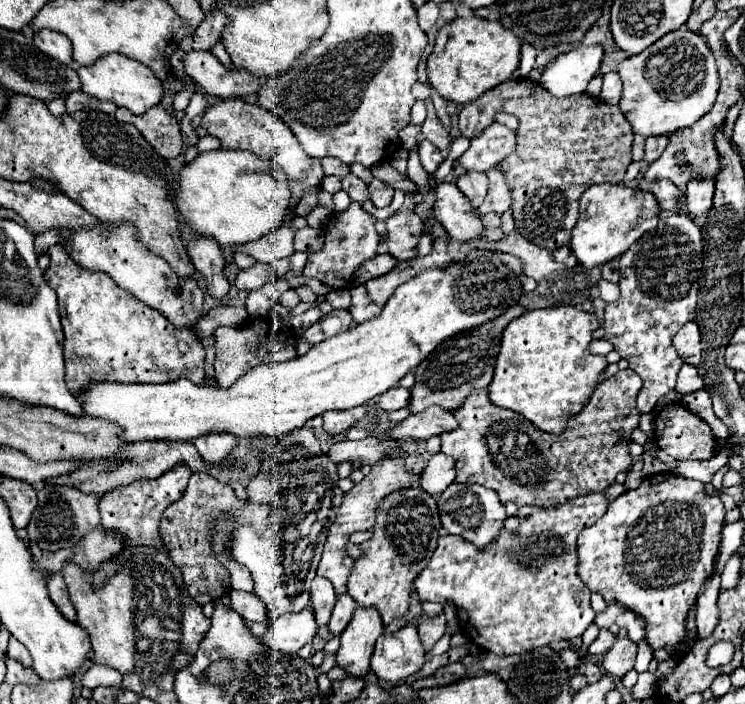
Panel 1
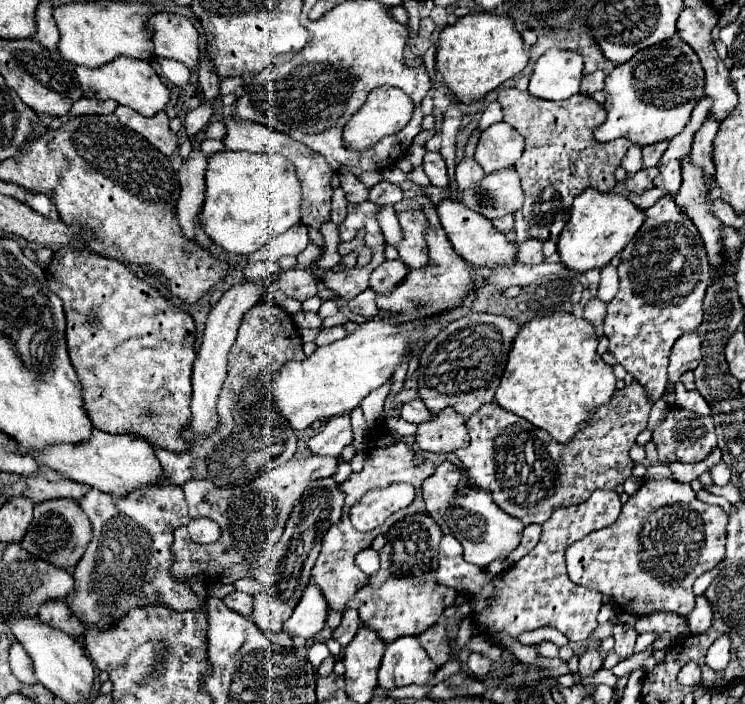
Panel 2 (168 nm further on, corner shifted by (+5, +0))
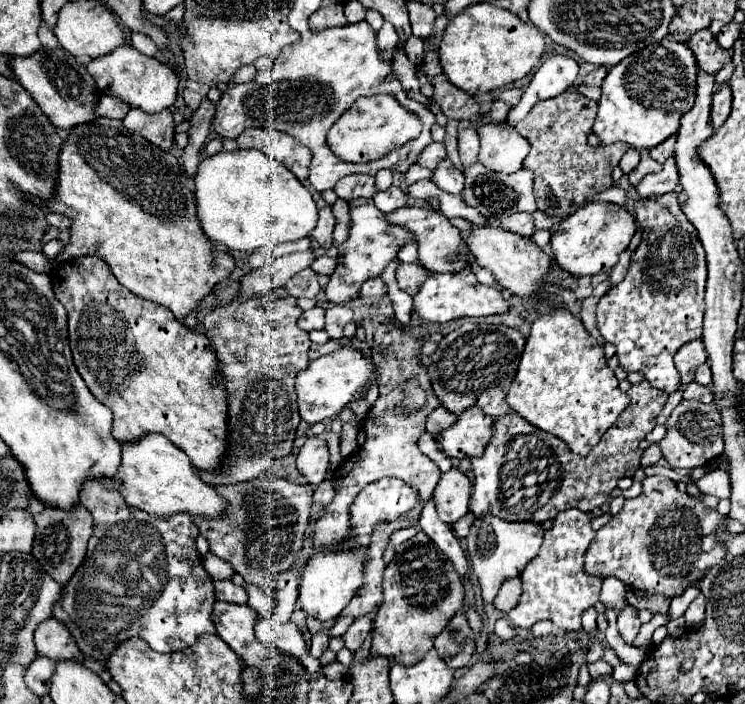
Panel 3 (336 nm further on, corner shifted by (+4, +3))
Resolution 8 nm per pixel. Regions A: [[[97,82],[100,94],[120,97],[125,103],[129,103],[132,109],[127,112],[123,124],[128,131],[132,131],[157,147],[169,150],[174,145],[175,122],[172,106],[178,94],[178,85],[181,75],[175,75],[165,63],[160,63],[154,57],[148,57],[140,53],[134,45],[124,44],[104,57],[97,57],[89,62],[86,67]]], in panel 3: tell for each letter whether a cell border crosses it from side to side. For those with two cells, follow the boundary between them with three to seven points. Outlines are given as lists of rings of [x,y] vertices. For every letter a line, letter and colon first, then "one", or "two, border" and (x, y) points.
A: two, border (132, 108), (140, 108), (146, 112), (156, 112), (167, 107), (170, 109)

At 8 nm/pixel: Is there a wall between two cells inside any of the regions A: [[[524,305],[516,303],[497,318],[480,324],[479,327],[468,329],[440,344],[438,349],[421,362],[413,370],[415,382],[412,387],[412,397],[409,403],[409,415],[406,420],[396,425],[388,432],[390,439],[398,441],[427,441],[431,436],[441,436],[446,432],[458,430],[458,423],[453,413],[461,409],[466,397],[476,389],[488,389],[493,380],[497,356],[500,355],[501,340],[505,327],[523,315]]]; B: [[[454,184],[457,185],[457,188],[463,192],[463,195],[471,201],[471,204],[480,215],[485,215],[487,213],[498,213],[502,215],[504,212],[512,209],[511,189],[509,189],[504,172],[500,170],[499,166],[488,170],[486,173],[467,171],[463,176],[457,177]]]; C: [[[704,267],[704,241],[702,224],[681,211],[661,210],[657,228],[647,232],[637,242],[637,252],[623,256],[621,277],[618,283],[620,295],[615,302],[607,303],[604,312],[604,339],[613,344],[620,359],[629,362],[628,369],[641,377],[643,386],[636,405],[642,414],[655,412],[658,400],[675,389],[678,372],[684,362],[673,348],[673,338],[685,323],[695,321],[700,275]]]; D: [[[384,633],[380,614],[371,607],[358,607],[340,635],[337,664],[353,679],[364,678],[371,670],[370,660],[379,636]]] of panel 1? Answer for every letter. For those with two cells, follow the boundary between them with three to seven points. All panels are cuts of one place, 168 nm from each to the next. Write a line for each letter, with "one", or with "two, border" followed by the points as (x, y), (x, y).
A: two, border (452, 412), (445, 407), (434, 404), (422, 411), (411, 414)
B: two, border (486, 172), (488, 179), (487, 192), (476, 209)
C: one
D: one

